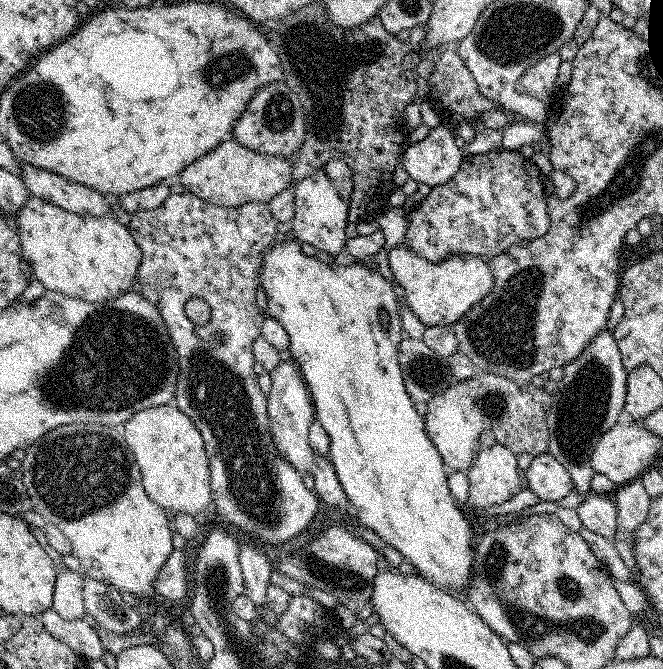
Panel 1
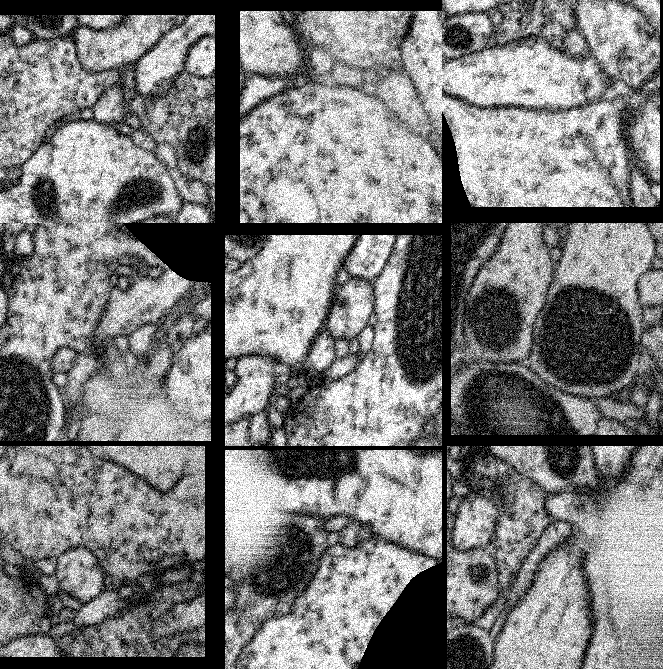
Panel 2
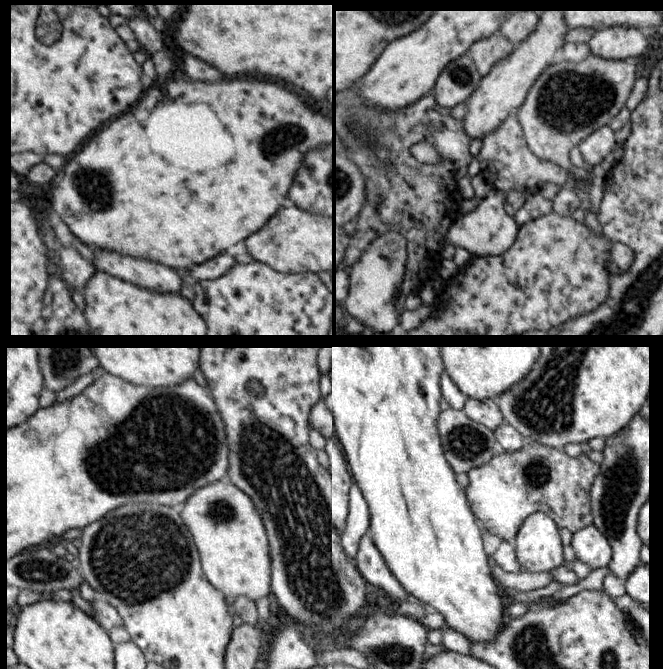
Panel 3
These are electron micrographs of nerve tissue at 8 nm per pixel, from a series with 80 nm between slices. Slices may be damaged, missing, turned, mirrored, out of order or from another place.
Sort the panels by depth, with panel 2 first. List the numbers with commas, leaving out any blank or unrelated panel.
2, 3, 1

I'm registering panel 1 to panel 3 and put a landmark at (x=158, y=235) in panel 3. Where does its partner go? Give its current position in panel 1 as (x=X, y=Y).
(x=97, y=165)

